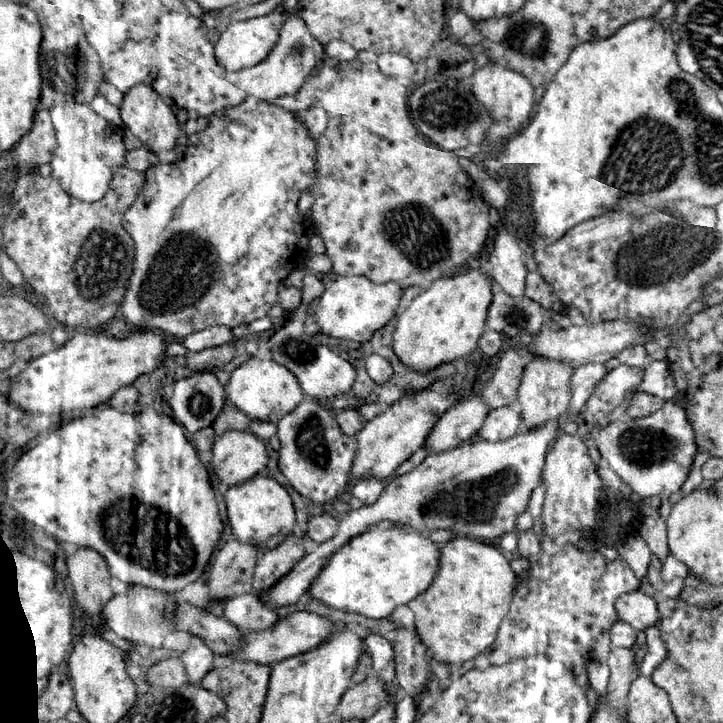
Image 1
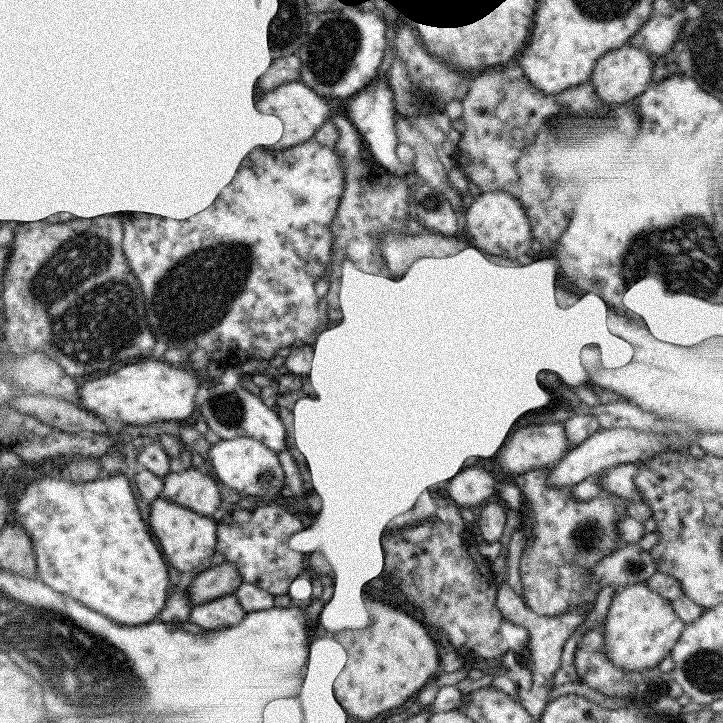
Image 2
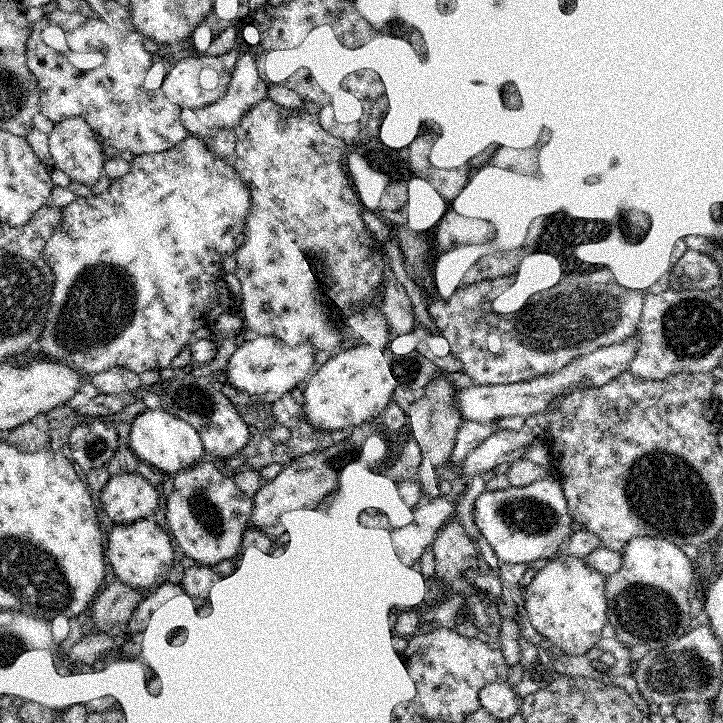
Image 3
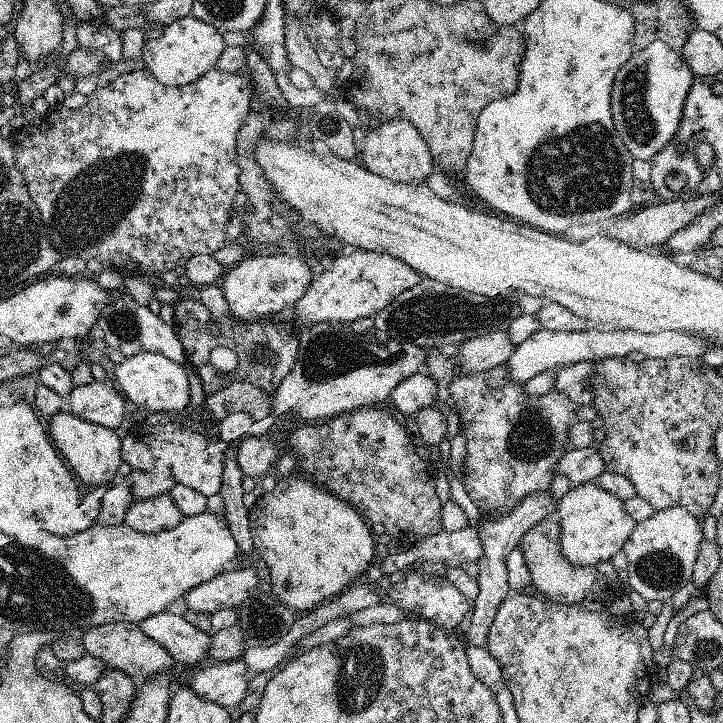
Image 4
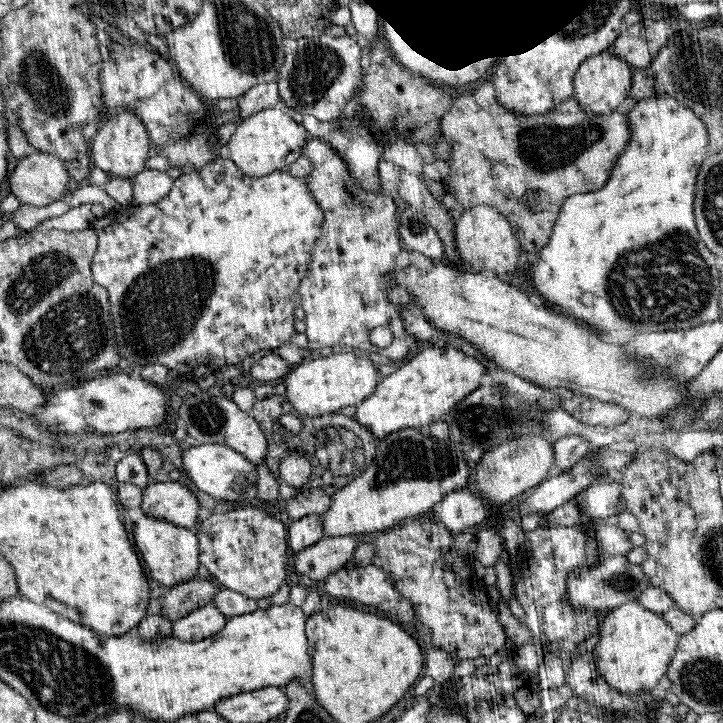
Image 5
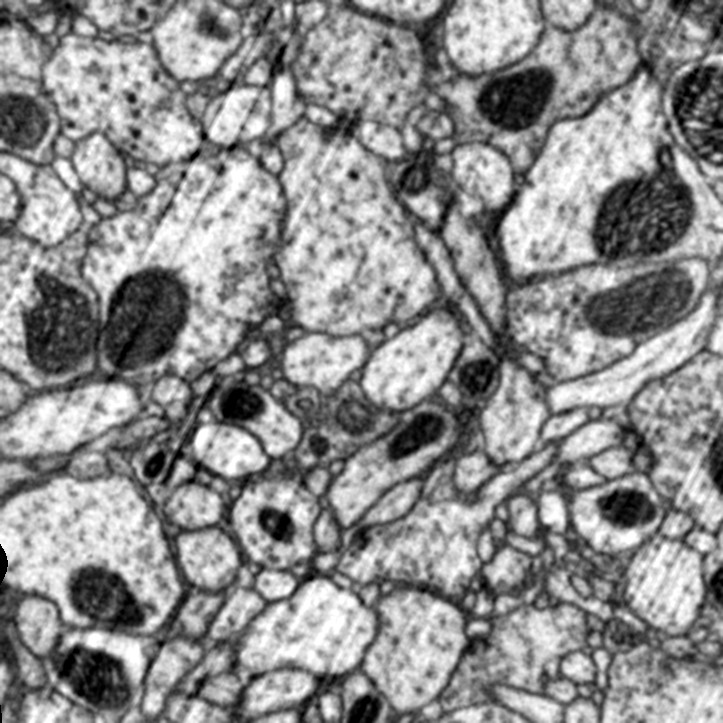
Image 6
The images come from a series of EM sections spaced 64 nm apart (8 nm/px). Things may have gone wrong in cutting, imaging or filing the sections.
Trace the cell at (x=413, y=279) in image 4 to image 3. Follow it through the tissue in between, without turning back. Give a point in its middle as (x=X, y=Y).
(x=357, y=385)

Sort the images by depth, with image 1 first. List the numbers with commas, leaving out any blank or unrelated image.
1, 3, 6, 5, 2, 4

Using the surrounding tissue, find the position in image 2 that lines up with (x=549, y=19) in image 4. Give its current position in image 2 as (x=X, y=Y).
(x=655, y=107)

